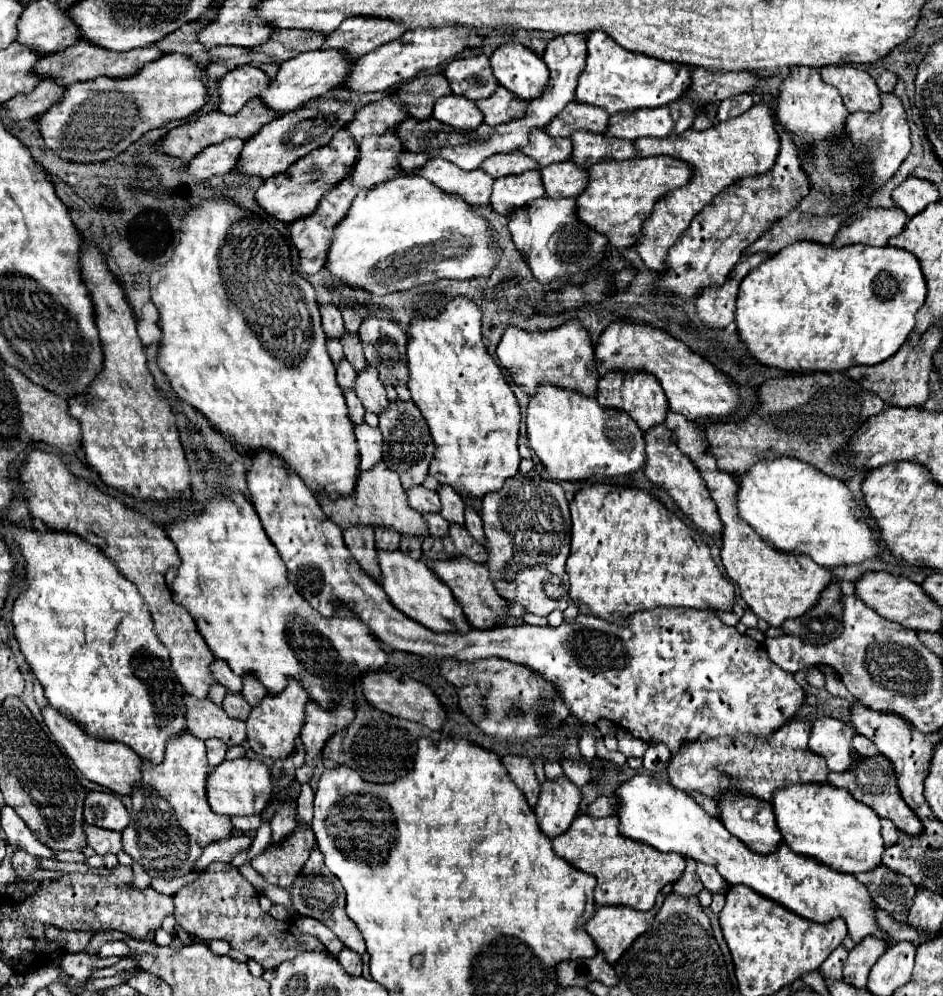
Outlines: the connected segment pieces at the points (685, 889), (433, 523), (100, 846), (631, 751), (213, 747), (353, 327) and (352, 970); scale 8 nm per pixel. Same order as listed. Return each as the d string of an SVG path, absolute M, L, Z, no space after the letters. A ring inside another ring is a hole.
M685 858L685 862L687 862L687 866L685 866L685 870L683 870L681 878L679 878L679 880L673 884L673 892L681 894L681 896L699 894L699 892L703 890L703 884L701 884L701 880L697 878L697 872L695 872L697 862L687 860L687 858Z
M423 514L425 522L427 522L427 528L429 528L429 534L431 536L443 536L447 532L447 520L441 518L439 514Z
M83 822L83 834L87 838L87 846L91 846L101 856L107 852L117 854L121 850L121 832L109 832L105 828Z
M619 728L619 730L617 730L617 746L619 746L619 752L623 752L627 758L629 758L629 756L641 758L641 756L645 754L645 750L647 750L649 744L645 744L643 740L631 736L627 730Z
M209 738L205 740L205 746L207 746L207 758L209 758L209 766L217 766L225 760L225 750L227 750L227 744L223 744L221 740L217 738Z
M343 306L341 308L341 314L343 314L343 320L345 320L345 328L349 330L349 332L357 332L359 330L359 326L361 326L361 316L359 316L359 312L353 308L353 306Z
M343 948L337 956L337 960L341 960L343 968L349 972L349 974L355 974L355 976L361 976L361 956L357 952L353 952L351 948Z

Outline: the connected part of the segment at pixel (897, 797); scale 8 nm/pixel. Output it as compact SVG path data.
M883 754L869 756L869 758L867 756L859 758L849 770L839 772L839 774L829 774L829 782L833 782L833 786L837 786L837 788L845 786L859 802L863 802L869 808L873 808L879 814L879 818L891 820L903 834L907 834L907 836L921 836L921 832L923 832L921 820L905 804L905 800L903 800L903 796L901 796L901 792L897 788L897 774L893 770L893 764Z

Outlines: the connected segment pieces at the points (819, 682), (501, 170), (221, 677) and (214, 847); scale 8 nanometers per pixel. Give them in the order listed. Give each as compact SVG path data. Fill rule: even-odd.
M807 666L805 668L805 680L815 688L823 688L823 674L817 666Z
M523 152L491 156L489 160L485 160L485 164L481 164L481 170L491 174L493 178L501 178L501 176L509 176L509 174L521 174L521 172L539 170L539 168L541 166Z
M215 658L215 660L211 662L211 666L209 666L209 672L211 672L213 678L215 678L217 682L221 682L227 690L231 690L231 692L241 692L241 678L229 668L229 664L227 664L225 660Z
M237 834L233 838L227 838L227 840L217 840L217 842L211 842L209 846L203 848L201 856L197 858L195 862L195 868L193 872L199 872L199 870L205 870L211 862L231 862L235 854L239 854L241 850L249 848L251 846L251 838L249 836L243 836L243 834Z

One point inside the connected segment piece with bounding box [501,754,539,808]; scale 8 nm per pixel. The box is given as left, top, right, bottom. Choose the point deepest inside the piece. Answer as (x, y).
(519, 766)

